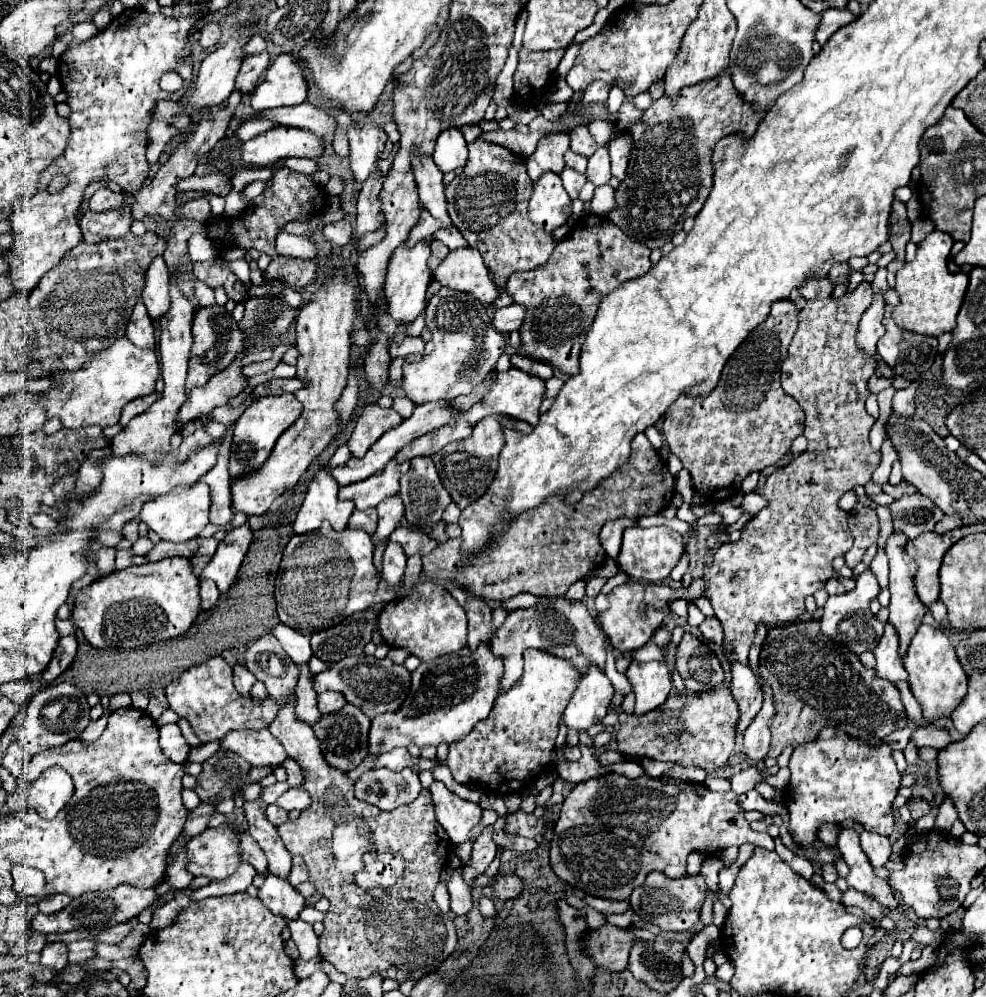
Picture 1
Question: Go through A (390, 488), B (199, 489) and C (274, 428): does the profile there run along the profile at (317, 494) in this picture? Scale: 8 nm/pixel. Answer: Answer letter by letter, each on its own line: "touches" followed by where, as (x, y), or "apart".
A: touches (345, 499)
B: apart
C: apart

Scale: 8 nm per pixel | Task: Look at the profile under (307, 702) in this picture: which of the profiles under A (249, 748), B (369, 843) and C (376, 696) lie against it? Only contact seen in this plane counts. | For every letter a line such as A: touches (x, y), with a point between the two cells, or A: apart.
A: apart
B: touches (296, 714)
C: touches (314, 687)

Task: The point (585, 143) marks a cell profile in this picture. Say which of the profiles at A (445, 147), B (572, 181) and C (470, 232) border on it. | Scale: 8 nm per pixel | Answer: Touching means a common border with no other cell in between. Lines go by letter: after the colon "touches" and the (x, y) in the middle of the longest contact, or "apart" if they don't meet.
A: apart
B: apart
C: apart

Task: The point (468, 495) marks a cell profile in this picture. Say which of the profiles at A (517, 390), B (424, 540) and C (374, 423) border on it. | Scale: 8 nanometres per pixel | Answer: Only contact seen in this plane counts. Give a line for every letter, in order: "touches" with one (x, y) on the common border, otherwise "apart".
A: touches (505, 415)
B: apart
C: apart

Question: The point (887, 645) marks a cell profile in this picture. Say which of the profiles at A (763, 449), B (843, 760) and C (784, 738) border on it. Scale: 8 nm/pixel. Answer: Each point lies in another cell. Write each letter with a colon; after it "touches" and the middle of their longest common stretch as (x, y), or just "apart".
A: apart
B: apart
C: touches (882, 678)

